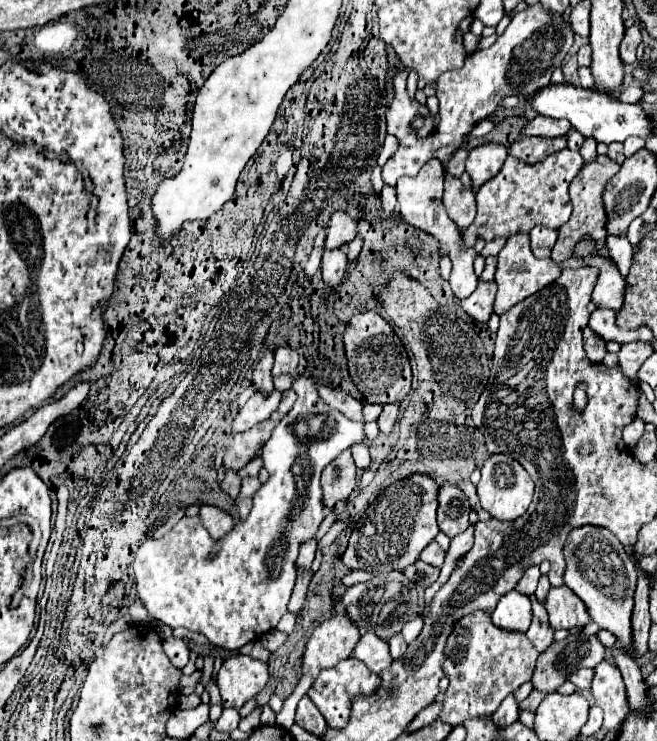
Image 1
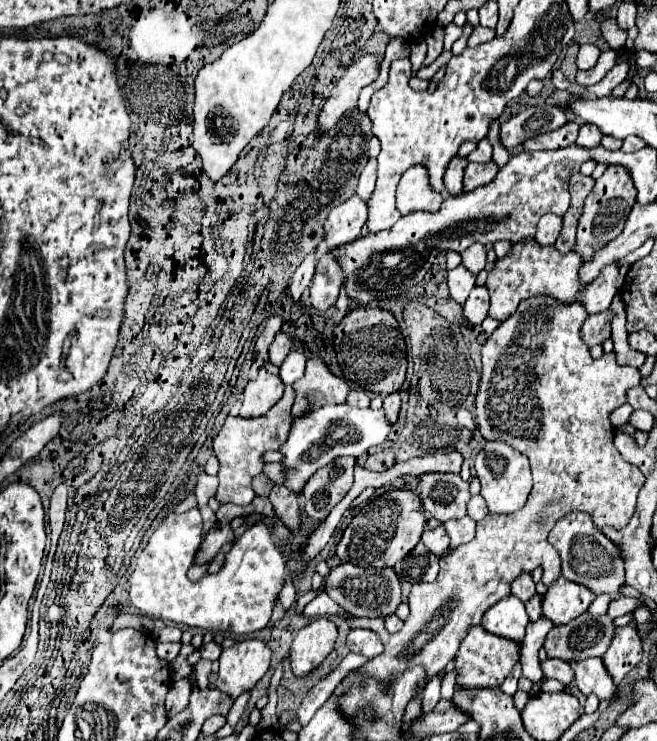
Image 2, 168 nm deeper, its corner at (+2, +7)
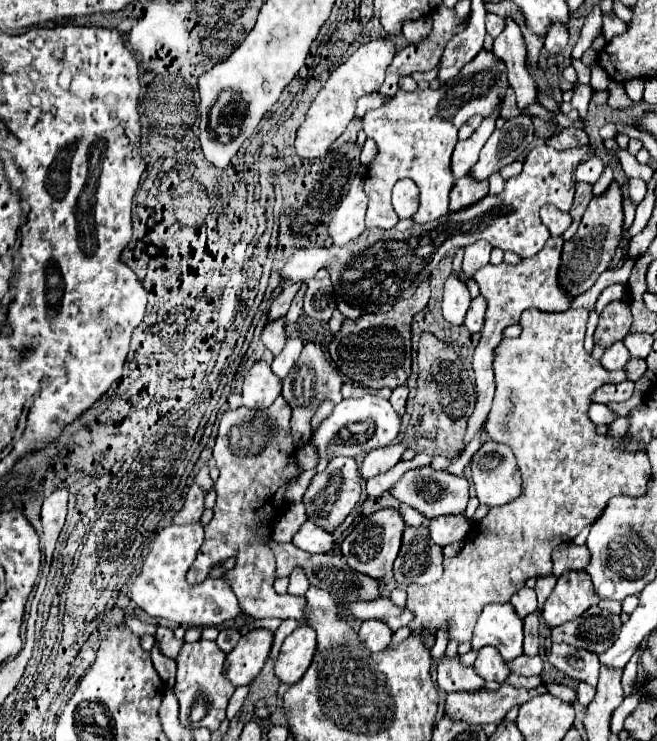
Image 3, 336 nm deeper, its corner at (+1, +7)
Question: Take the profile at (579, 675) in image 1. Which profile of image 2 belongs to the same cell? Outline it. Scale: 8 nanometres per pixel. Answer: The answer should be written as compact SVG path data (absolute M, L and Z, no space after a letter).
M545 659L545 661L541 661L541 671L543 671L543 675L547 679L553 677L553 679L565 683L565 685L571 683L571 679L573 679L573 669L569 667L567 661L561 661L561 659Z

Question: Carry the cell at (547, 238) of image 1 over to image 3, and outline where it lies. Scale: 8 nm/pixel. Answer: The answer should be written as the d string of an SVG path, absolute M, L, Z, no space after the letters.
M546 205L544 209L540 209L540 219L548 227L552 237L562 235L566 231L566 227L570 225L570 221L572 221L568 213L564 213L564 211L560 211L560 209L552 207L552 205Z

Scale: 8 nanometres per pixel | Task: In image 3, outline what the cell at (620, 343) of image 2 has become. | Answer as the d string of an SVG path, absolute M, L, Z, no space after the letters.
M618 341L618 343L614 343L612 347L606 349L606 353L604 353L604 357L600 359L600 363L602 363L602 367L606 367L608 371L616 371L616 369L626 367L626 363L630 361L630 357L632 357L632 355L630 355L628 349L624 347L624 343Z

